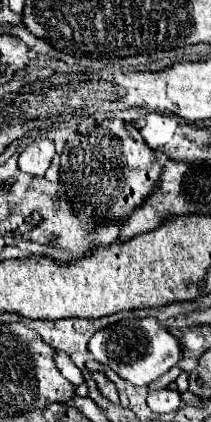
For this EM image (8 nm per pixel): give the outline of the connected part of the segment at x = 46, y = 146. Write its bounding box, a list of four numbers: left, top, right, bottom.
[19,139,55,177]

